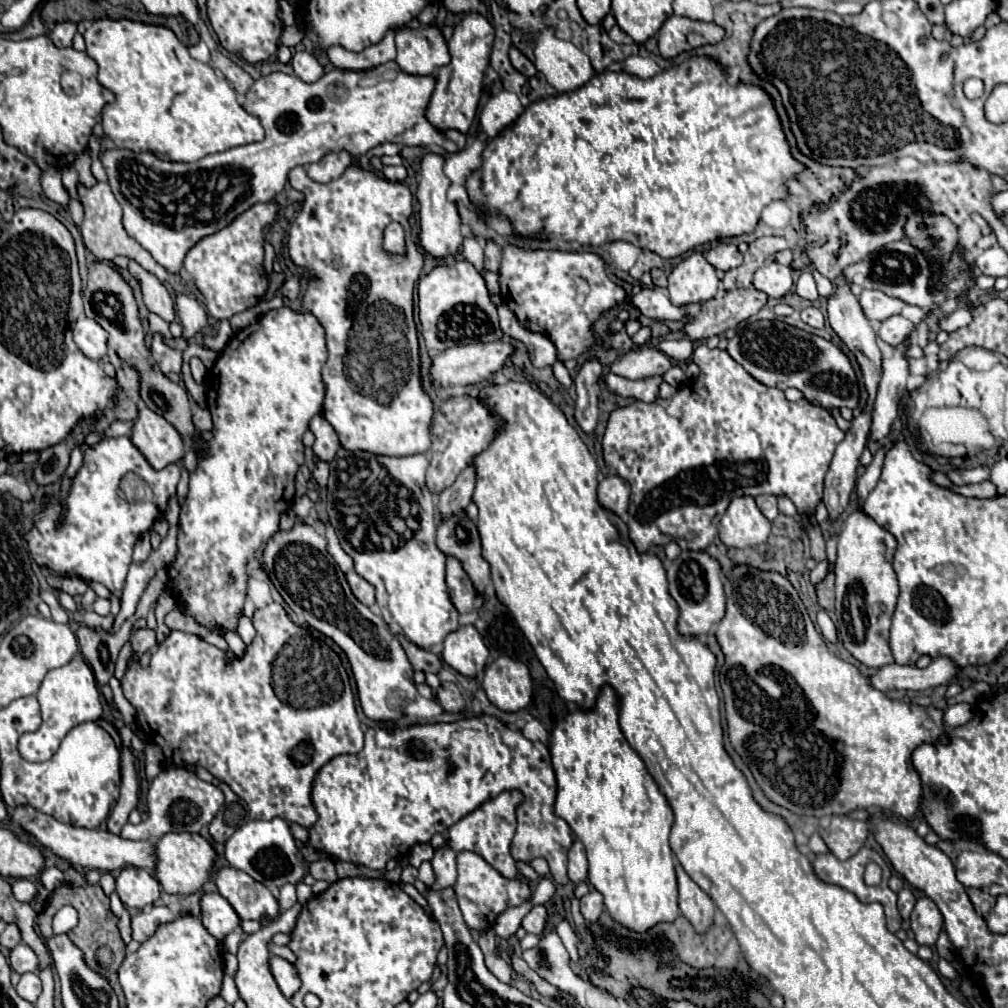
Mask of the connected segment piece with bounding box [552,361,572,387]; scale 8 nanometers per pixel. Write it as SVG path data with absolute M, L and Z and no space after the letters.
M556 361L554 365L552 365L552 369L554 369L554 377L564 385L564 387L570 387L572 385L572 379L570 379L570 375L568 375L568 371L566 371L566 367L560 363L560 361Z

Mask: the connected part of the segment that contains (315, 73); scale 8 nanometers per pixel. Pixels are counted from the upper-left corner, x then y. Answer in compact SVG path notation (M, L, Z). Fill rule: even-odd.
M296 51L290 59L290 65L294 69L294 75L306 83L314 83L324 75L316 57L312 53L306 53L306 51Z

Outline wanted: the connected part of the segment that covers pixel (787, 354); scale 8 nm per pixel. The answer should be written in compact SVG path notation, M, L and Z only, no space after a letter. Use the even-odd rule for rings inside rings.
M754 321L736 329L736 335L728 339L730 357L738 361L746 373L768 387L788 389L796 387L810 403L830 407L858 407L858 379L852 371L850 359L830 341L796 329L784 321Z

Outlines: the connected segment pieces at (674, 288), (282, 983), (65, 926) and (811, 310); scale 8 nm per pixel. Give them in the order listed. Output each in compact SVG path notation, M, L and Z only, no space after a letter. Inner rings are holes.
M692 253L668 277L670 301L678 307L706 303L716 297L718 283L716 269L704 259L704 255Z
M270 957L270 971L272 971L272 975L286 999L290 999L300 989L300 985L302 985L300 977L298 977L294 965L288 963L286 959Z
M70 905L63 906L54 915L52 927L54 933L68 933L78 925L78 913Z
M806 307L806 309L802 309L800 317L802 317L804 323L808 323L808 325L812 325L812 327L818 327L818 329L824 327L824 315L822 315L820 309L816 309L816 307Z

